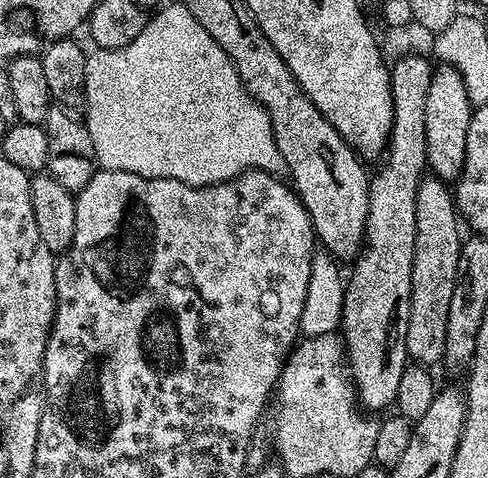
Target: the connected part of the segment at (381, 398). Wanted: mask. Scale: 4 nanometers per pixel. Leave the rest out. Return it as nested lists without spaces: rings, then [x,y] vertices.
[[[404,55],[391,64],[388,80],[390,81],[392,104],[394,105],[392,132],[388,138],[388,146],[382,156],[382,162],[379,164],[379,166],[381,165],[380,172],[377,175],[373,174],[368,184],[368,220],[364,230],[364,242],[361,246],[360,254],[354,260],[356,268],[353,269],[352,276],[347,276],[344,289],[344,308],[341,310],[340,327],[342,328],[346,363],[350,368],[351,378],[354,380],[354,394],[359,406],[372,413],[380,413],[376,411],[382,410],[383,407],[391,408],[395,404],[396,394],[398,393],[398,381],[402,381],[404,368],[409,366],[410,363],[408,350],[406,349],[406,325],[410,321],[411,274],[414,270],[415,197],[418,195],[418,187],[428,166],[428,158],[426,157],[426,93],[430,93],[430,77],[434,70],[433,64],[430,65],[427,62],[429,60],[422,55]]]

